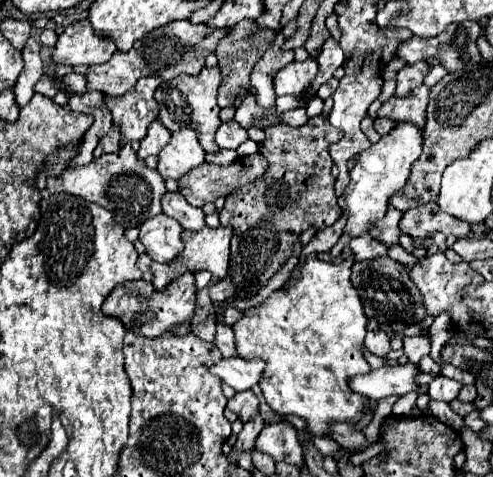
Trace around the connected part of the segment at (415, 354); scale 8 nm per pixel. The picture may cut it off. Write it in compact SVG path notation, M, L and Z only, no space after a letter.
M415 335L415 337L403 337L403 353L409 363L419 363L425 355L429 355L431 339L429 335Z

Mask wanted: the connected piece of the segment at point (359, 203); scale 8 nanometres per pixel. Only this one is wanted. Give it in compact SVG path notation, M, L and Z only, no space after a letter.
M399 121L395 123L395 129L391 129L391 133L383 135L379 143L371 145L359 155L355 167L351 169L349 191L343 197L339 197L339 207L347 215L345 233L351 233L353 237L363 235L367 233L369 221L377 221L385 215L391 195L405 185L409 169L413 161L419 159L421 151L423 151L423 129L411 125L411 121Z

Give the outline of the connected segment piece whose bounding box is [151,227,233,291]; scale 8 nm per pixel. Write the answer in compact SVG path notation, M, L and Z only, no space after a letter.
M203 227L199 231L183 231L183 253L179 253L179 257L175 257L175 261L171 263L153 263L151 271L153 271L153 287L157 291L165 289L173 279L177 279L179 275L183 275L185 271L199 271L199 269L207 269L213 273L213 277L223 279L227 275L229 269L229 241L231 241L233 229L231 227L217 227L217 229L209 229Z

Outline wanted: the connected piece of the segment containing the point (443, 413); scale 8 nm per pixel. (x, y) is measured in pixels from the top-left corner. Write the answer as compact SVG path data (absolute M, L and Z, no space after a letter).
M431 401L431 403L429 403L429 409L431 409L431 413L433 413L439 421L443 421L443 423L445 423L445 425L449 425L449 427L453 427L455 431L461 431L461 429L465 427L463 417L459 417L457 413L453 413L453 411L451 411L451 407L449 407L447 403Z

